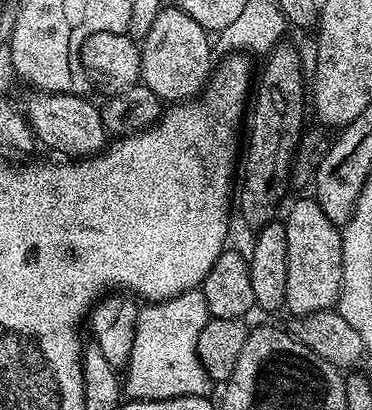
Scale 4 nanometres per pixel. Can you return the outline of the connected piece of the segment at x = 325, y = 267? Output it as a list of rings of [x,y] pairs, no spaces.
[[[316,197],[301,198],[283,218],[287,232],[287,296],[285,306],[290,315],[310,314],[320,310],[332,310],[341,295],[343,280],[343,248],[341,247],[341,230],[331,220],[327,220],[327,212],[317,203]]]

